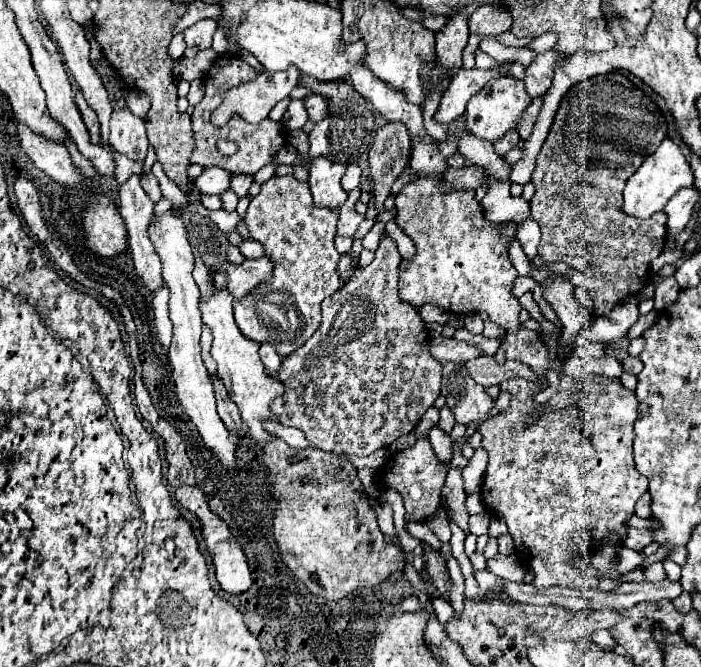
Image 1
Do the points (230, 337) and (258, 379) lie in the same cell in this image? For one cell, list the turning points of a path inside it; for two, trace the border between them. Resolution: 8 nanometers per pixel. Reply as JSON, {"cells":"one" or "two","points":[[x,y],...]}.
{"cells":"one","points":[[238,359]]}

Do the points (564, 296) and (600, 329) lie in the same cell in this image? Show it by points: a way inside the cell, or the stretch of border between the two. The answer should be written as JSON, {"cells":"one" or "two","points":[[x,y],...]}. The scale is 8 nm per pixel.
{"cells":"two","points":[[575,345],[576,339],[580,336],[580,333],[583,332],[583,330],[589,324],[591,324],[593,320],[595,320],[595,316]]}

